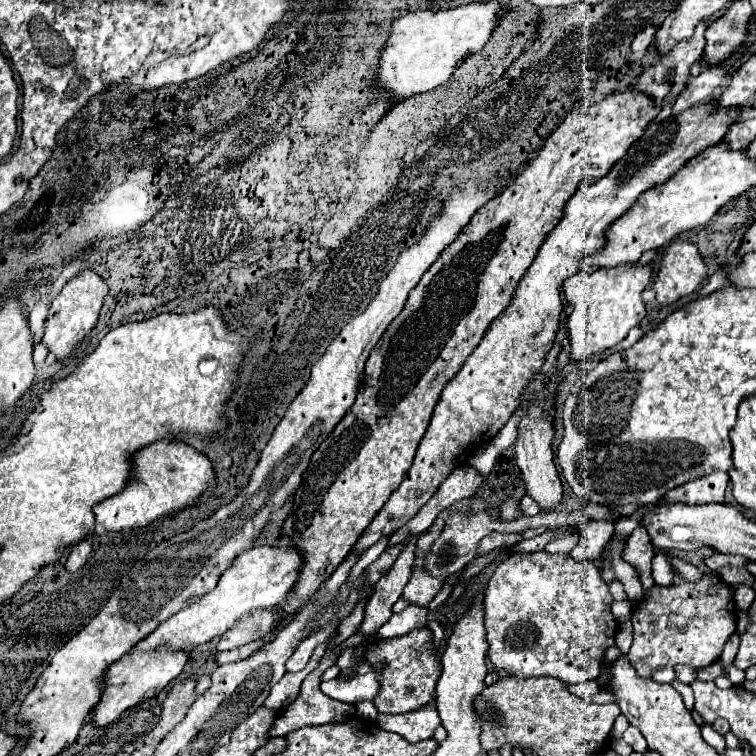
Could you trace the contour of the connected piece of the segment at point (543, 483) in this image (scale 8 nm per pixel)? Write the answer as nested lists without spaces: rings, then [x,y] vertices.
[[[542,400],[534,402],[534,406],[530,406],[526,416],[520,420],[518,438],[516,438],[516,444],[514,444],[514,460],[516,460],[516,466],[522,472],[526,492],[540,504],[542,510],[552,510],[562,498],[562,484],[560,484],[560,478],[558,478],[558,472],[556,472],[556,466],[554,466],[554,454],[552,454],[552,448],[550,448],[550,442],[552,442],[552,436],[554,436],[552,418],[544,412],[542,406],[544,406]]]

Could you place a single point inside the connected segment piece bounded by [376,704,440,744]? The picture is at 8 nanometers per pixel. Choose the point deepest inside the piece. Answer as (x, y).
(416, 726)

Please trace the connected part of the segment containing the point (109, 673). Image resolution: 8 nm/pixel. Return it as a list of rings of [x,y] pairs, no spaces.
[[[132,652],[132,656],[124,654],[118,662],[108,666],[108,670],[102,676],[104,688],[98,704],[92,708],[90,714],[92,724],[96,724],[96,728],[106,726],[114,722],[124,710],[148,698],[154,698],[164,686],[168,686],[182,672],[184,664],[188,662],[188,654],[190,652]]]

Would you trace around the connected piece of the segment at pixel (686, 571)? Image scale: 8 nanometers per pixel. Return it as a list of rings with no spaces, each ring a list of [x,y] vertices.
[[[672,558],[672,566],[674,566],[674,572],[686,582],[696,582],[696,580],[700,580],[704,576],[702,568],[698,568],[698,566],[690,564],[690,562],[684,562],[680,558]]]

